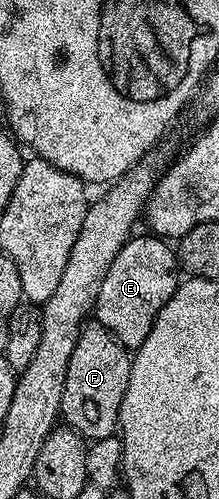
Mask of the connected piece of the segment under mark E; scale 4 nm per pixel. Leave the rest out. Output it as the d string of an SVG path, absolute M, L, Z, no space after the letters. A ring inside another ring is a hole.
M132 236L122 251L118 251L114 263L110 263L110 271L106 271L102 287L98 287L94 310L95 320L110 330L130 351L142 347L146 335L150 335L154 327L154 319L160 314L160 309L166 307L182 280L178 272L177 250L173 246L171 249L165 238L147 236Z

